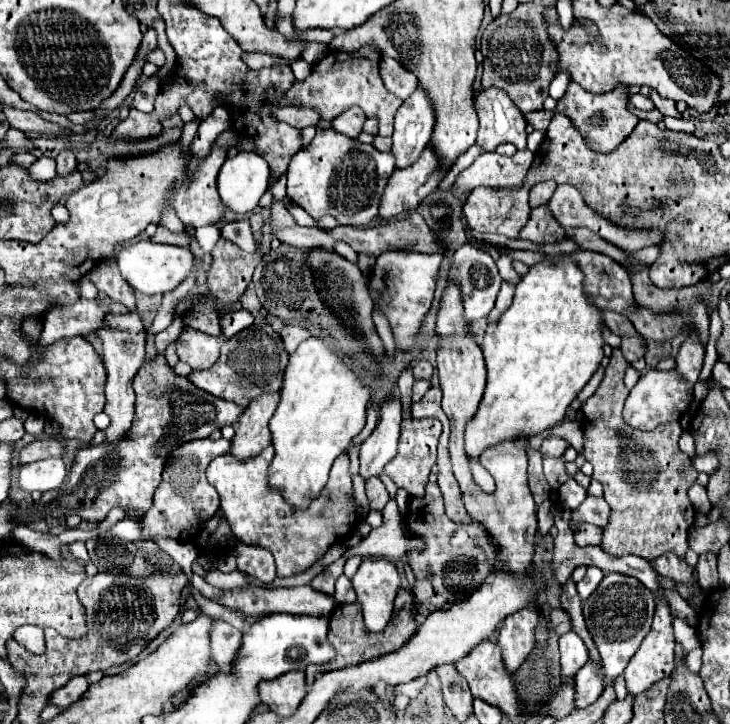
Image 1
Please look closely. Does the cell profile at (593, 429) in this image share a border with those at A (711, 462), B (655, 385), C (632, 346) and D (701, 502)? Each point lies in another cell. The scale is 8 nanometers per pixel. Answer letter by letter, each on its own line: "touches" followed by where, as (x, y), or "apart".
A: touches (693, 466)
B: touches (638, 427)
C: touches (623, 356)
D: touches (690, 499)

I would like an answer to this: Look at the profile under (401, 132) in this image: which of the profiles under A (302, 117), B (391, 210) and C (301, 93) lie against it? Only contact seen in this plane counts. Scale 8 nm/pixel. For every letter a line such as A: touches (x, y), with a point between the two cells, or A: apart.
A: apart
B: touches (415, 160)
C: touches (394, 117)

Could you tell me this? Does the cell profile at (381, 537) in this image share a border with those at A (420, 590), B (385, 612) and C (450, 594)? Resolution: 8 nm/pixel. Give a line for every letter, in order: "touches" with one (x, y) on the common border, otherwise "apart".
A: apart
B: touches (379, 557)
C: touches (414, 549)

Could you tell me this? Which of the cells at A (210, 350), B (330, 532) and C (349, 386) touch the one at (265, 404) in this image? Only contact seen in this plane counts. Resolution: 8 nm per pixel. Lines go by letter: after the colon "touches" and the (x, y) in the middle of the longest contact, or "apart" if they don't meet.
A: apart
B: touches (248, 459)
C: touches (271, 417)

